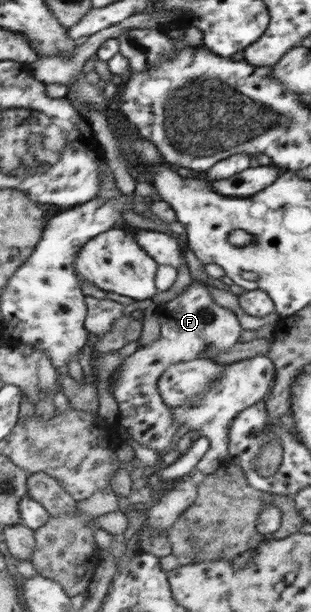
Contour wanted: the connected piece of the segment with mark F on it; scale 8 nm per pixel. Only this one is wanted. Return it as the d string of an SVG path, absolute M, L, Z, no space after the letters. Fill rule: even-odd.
M191 280L191 283L181 293L166 301L158 311L159 338L145 346L139 346L133 354L121 361L119 376L113 382L111 393L117 403L117 416L114 425L125 427L133 441L146 445L159 460L162 455L173 448L173 444L180 435L177 433L178 425L175 424L178 419L175 419L174 413L172 413L170 407L167 407L163 397L158 392L159 379L171 365L182 364L185 361L199 358L203 359L201 353L204 351L212 350L223 353L232 349L239 339L241 327L237 318L235 318L235 314L227 308L215 305L211 295L209 295L209 289L204 284L197 283L197 280Z

